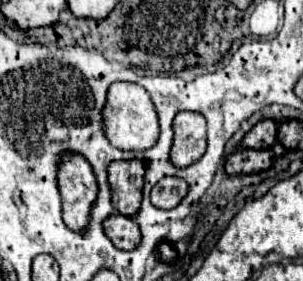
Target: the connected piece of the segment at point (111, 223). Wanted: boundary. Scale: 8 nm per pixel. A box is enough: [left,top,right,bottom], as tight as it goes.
[103,213,141,251]

